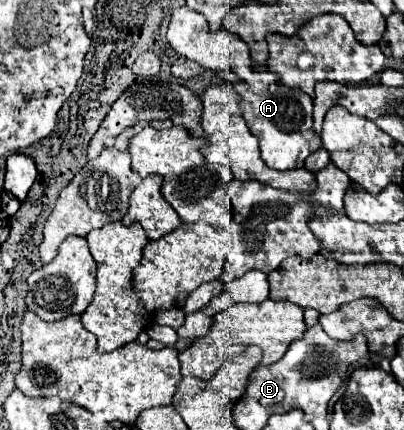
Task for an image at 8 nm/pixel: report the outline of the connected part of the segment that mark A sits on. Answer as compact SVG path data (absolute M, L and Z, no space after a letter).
M257 71L253 81L237 81L233 89L241 95L243 117L259 139L261 159L271 169L291 171L303 167L305 159L321 147L321 139L313 129L313 99L299 89L283 85L271 71Z

